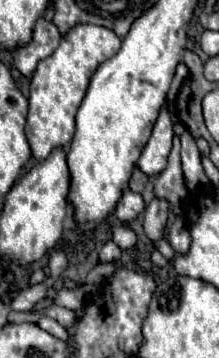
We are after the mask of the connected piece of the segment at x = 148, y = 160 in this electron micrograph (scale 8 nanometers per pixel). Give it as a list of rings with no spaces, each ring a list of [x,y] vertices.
[[[164,106],[160,110],[160,116],[154,124],[152,136],[138,160],[138,168],[148,174],[148,176],[156,176],[166,168],[168,162],[168,154],[172,148],[172,136],[174,136],[174,128],[172,128],[172,120],[168,114],[168,108]]]

